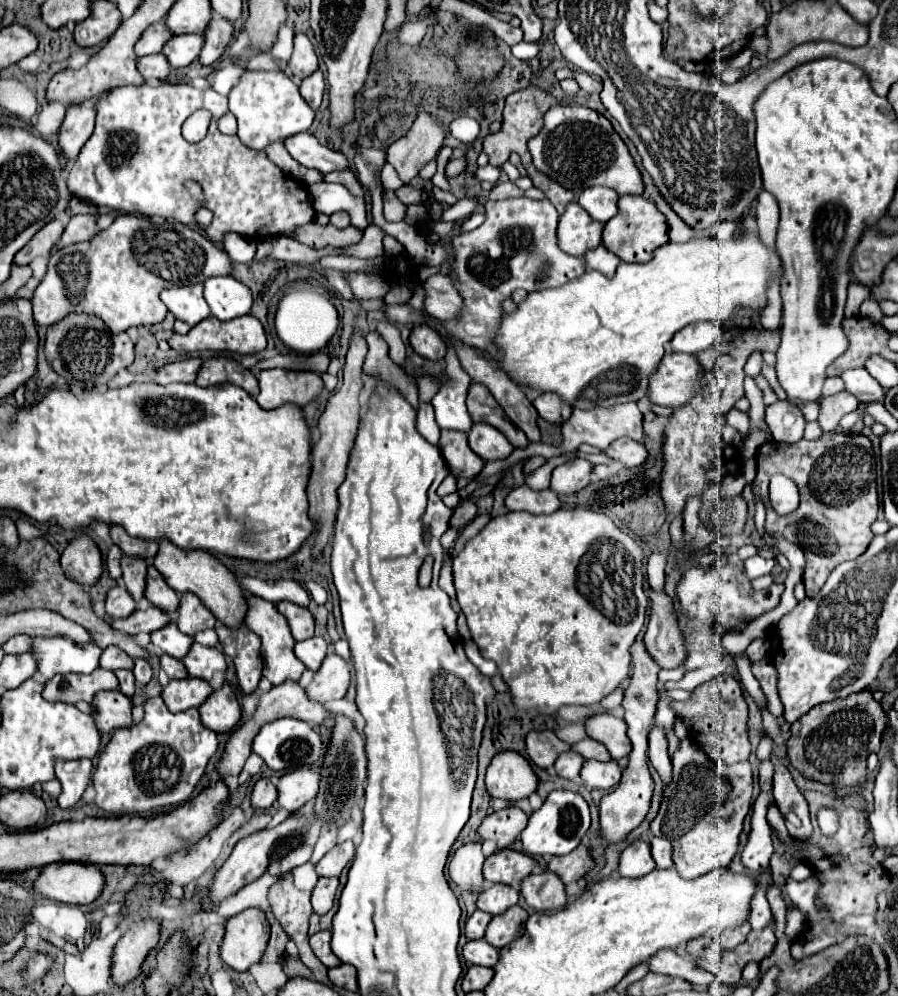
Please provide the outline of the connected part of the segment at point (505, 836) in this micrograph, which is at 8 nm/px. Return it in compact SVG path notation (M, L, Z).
M505 807L501 811L493 811L485 817L485 823L479 827L479 835L483 839L491 839L499 849L509 847L525 829L529 815L519 807Z

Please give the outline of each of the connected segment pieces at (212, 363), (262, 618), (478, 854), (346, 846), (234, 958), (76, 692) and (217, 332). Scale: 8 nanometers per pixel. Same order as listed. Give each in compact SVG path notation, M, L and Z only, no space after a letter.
M211 357L207 359L199 373L197 373L197 381L199 387L211 387L211 385L219 385L219 383L233 383L243 387L249 395L258 395L259 386L255 375L245 369L243 365L239 365L237 361L229 359L229 357Z
M247 593L245 595L247 599L247 615L243 619L243 625L247 629L251 629L253 633L257 633L261 637L261 655L263 655L263 675L273 683L273 685L279 685L287 679L293 679L293 681L299 681L305 665L295 657L293 653L293 637L291 637L291 631L289 631L289 625L285 621L285 617L275 609L275 605L271 601L265 601L257 595L251 595Z
M473 841L461 845L449 863L449 877L459 889L479 891L483 885L483 875L481 875L483 863L485 855L481 851L481 843Z
M345 841L341 845L337 845L335 849L331 849L317 865L317 875L319 877L339 877L341 871L345 869L345 865L355 857L355 847L351 841Z
M245 909L227 921L227 931L221 943L221 959L235 971L249 971L251 965L263 959L269 943L269 923L261 909Z
M99 667L89 675L75 675L75 673L55 675L45 683L43 697L47 701L65 701L69 705L77 705L79 701L91 703L95 693L117 689L117 687L119 683L115 673Z
M243 315L241 319L233 319L229 323L221 323L215 317L207 317L205 321L197 323L187 335L175 333L169 339L169 345L175 351L187 351L187 353L193 353L193 351L233 351L233 353L247 355L247 353L263 351L267 345L267 337L265 337L265 329L263 329L261 321L253 315Z

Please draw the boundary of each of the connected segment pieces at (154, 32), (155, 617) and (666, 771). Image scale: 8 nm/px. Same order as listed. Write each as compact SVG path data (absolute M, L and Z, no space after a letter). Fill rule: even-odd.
M153 23L145 35L141 35L141 39L137 41L137 57L143 57L143 55L149 55L149 53L159 53L165 43L173 37L173 33L169 31L169 27L165 23Z
M149 607L145 611L133 611L125 619L111 619L111 627L127 633L127 635L137 635L137 633L153 633L169 623L169 615L157 607Z
M653 725L649 731L649 761L657 769L657 773L661 775L663 783L669 783L671 759L667 753L667 739L665 739L665 733L657 725Z

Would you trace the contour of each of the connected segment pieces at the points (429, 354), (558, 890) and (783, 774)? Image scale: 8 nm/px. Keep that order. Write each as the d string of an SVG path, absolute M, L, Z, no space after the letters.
M413 327L411 331L411 347L415 349L417 355L429 359L429 361L441 361L447 353L447 345L441 339L441 335L437 335L437 331L433 327Z
M551 871L531 873L521 885L521 893L527 905L537 911L559 911L567 905L565 885Z
M771 755L771 763L775 765L775 775L773 775L775 787L773 787L773 795L775 795L775 801L777 801L777 807L779 807L781 815L785 817L785 813L793 811L801 819L801 827L793 827L793 825L787 823L789 835L791 837L809 837L811 831L813 831L813 827L811 827L811 821L809 821L805 797L797 789L791 773L773 755Z

